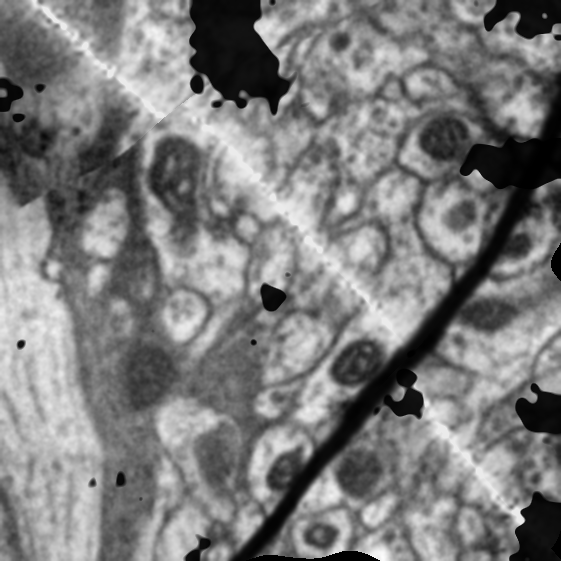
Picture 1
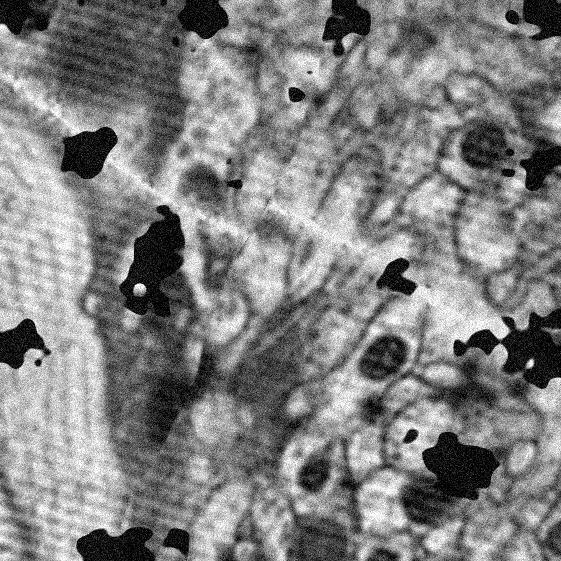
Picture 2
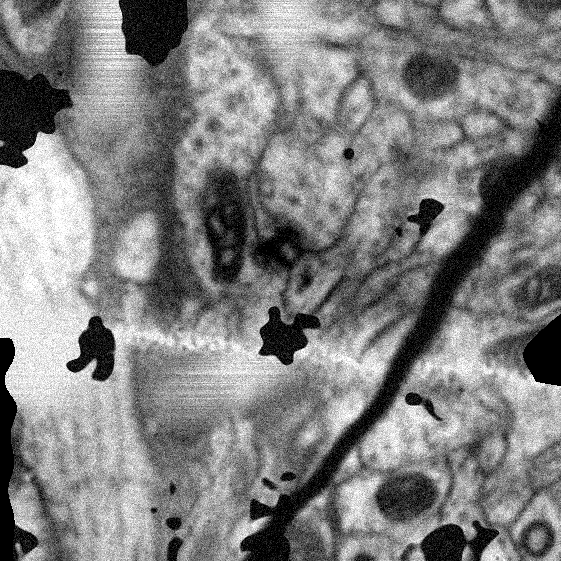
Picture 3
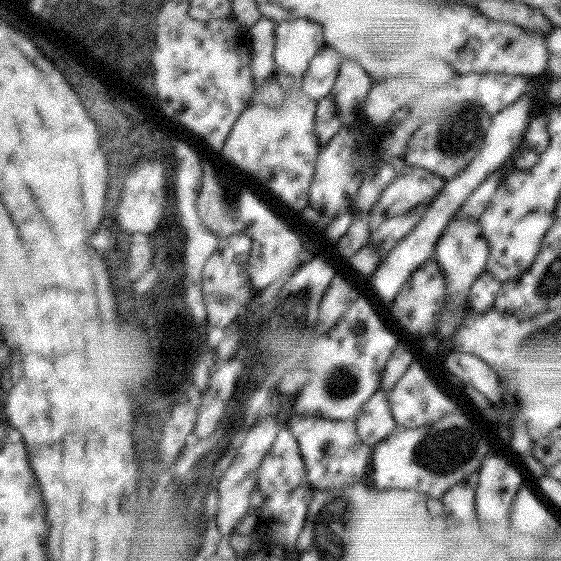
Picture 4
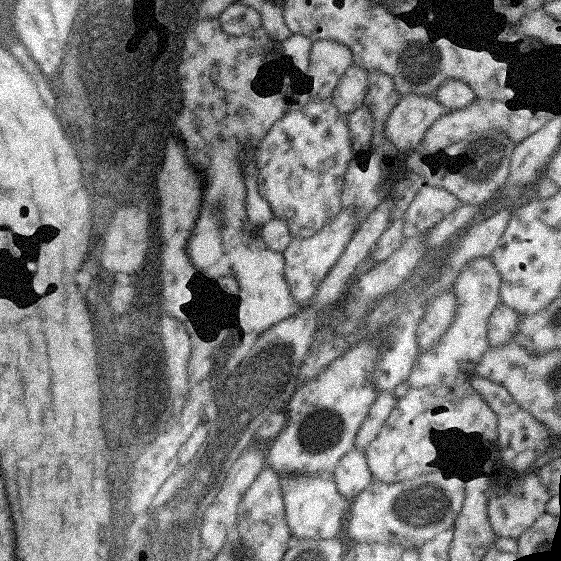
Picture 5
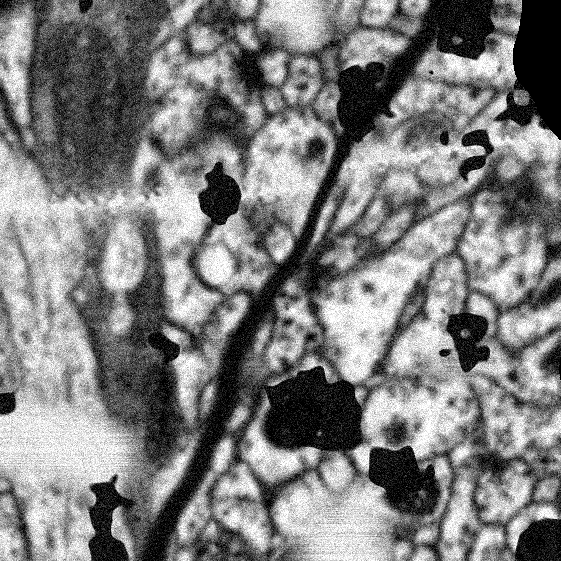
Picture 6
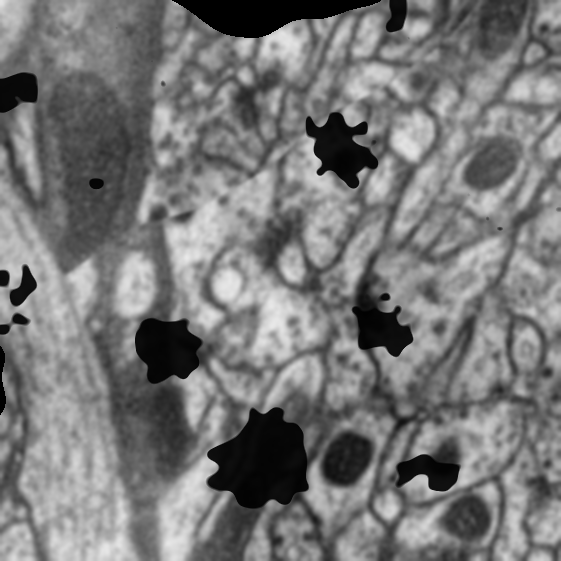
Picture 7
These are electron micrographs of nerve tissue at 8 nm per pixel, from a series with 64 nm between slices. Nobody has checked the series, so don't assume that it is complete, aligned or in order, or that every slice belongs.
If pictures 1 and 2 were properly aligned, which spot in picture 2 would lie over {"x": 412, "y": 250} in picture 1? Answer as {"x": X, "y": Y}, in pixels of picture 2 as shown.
{"x": 446, "y": 257}

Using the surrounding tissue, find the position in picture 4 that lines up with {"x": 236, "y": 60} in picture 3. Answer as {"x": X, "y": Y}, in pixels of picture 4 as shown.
{"x": 209, "y": 42}

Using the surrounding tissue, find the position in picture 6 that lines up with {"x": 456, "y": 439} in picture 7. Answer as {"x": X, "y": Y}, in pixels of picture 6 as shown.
{"x": 406, "y": 410}

